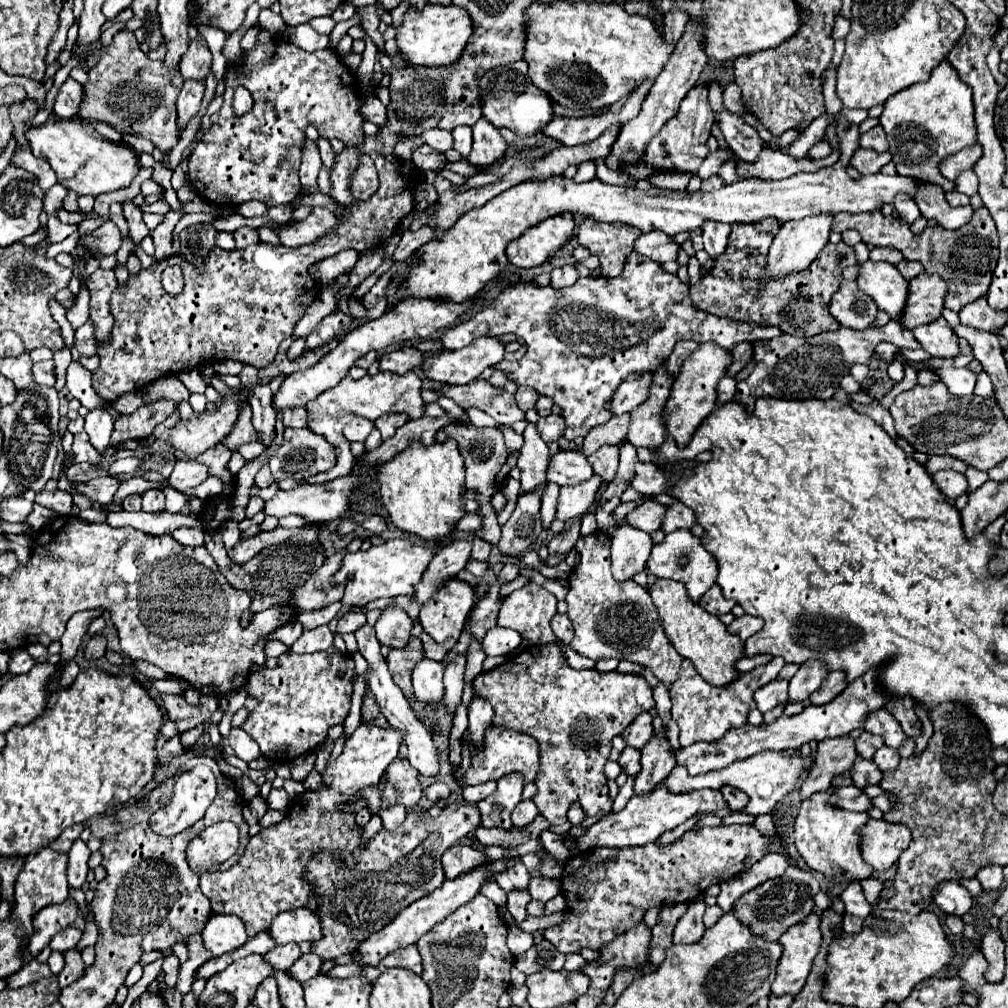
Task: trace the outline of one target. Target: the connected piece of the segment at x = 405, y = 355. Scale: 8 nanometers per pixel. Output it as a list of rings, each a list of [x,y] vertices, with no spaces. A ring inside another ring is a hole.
[[[406,347],[406,349],[398,349],[392,353],[386,353],[380,357],[380,371],[394,371],[398,375],[408,373],[416,367],[420,367],[420,363],[424,361],[424,353],[420,353],[414,347]]]

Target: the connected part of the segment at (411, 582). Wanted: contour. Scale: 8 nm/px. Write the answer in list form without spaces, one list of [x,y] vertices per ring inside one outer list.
[[[390,539],[384,545],[370,547],[368,551],[348,553],[332,581],[342,583],[346,587],[346,595],[342,599],[344,607],[366,605],[378,597],[414,595],[414,587],[420,583],[422,573],[426,571],[432,557],[434,557],[434,549],[412,545],[404,539]]]

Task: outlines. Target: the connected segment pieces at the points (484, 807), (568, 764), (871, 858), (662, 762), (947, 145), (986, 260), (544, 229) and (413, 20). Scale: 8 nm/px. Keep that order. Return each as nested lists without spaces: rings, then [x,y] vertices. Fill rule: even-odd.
[[[508,775],[498,781],[498,789],[492,797],[486,797],[478,803],[482,825],[484,827],[502,827],[510,829],[510,813],[522,801],[522,775]]]
[[[554,643],[542,645],[538,653],[532,653],[532,657],[528,655],[528,651],[520,651],[516,657],[508,659],[500,667],[480,673],[474,679],[474,695],[480,695],[492,703],[494,725],[508,727],[538,739],[540,771],[534,779],[538,791],[532,801],[536,803],[540,815],[544,815],[552,825],[562,825],[568,821],[568,809],[572,803],[580,803],[586,817],[602,817],[612,811],[608,779],[604,775],[604,765],[612,749],[612,739],[620,735],[642,711],[654,707],[652,689],[648,687],[644,677],[622,675],[618,671],[600,673],[596,669],[576,671],[566,663]]]
[[[870,819],[858,833],[862,859],[876,871],[890,869],[912,839],[908,827],[888,823],[884,819]]]
[[[660,729],[652,735],[652,739],[646,743],[646,747],[640,749],[642,753],[642,771],[636,777],[634,793],[650,793],[654,791],[672,771],[674,763],[674,751],[666,739],[666,731]]]
[[[944,59],[926,83],[916,83],[884,103],[880,115],[880,125],[884,127],[890,143],[892,161],[898,175],[910,175],[922,179],[930,167],[938,169],[938,161],[946,155],[956,153],[964,147],[976,143],[976,125],[974,125],[974,103],[970,87],[960,81],[958,73]]]
[[[986,207],[976,209],[972,219],[964,227],[954,231],[948,231],[944,227],[926,227],[920,235],[914,235],[904,219],[896,219],[892,215],[886,217],[880,211],[838,213],[834,217],[832,231],[842,233],[846,229],[856,229],[866,245],[874,245],[874,247],[890,245],[898,249],[904,255],[904,259],[922,263],[926,273],[936,273],[942,279],[946,279],[948,291],[946,291],[944,307],[956,313],[964,305],[986,295],[990,287],[992,271],[998,261],[998,233],[994,227],[994,219],[990,219],[990,211],[986,211]]]
[[[570,213],[554,215],[524,231],[514,243],[506,245],[506,257],[516,267],[538,267],[550,259],[574,235],[574,217]]]
[[[426,3],[422,9],[410,7],[402,19],[402,25],[396,27],[396,45],[404,61],[412,65],[452,65],[460,59],[468,37],[472,35],[472,21],[466,9],[456,5],[432,5]]]

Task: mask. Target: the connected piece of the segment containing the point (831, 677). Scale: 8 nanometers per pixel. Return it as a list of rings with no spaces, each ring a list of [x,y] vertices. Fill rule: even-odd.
[[[832,671],[828,673],[828,677],[822,681],[820,689],[814,691],[810,695],[810,703],[812,705],[824,705],[830,703],[836,695],[840,695],[846,689],[846,675],[842,675],[842,671]]]

